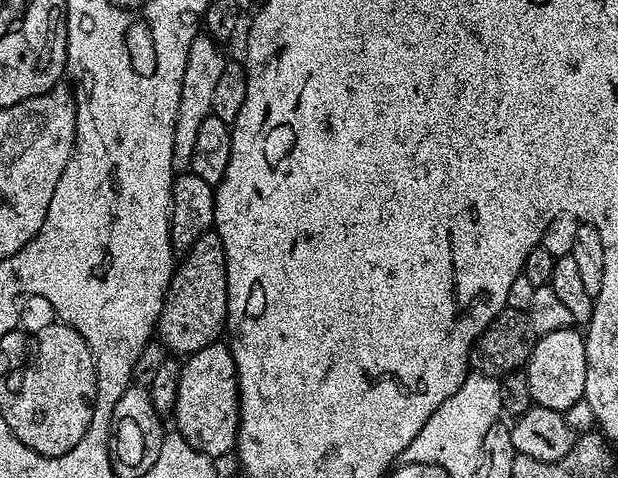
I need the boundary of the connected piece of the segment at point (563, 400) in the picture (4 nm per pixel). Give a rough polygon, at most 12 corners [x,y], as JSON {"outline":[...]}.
{"outline":[[565,327],[534,344],[524,374],[539,407],[586,393],[586,341]]}

